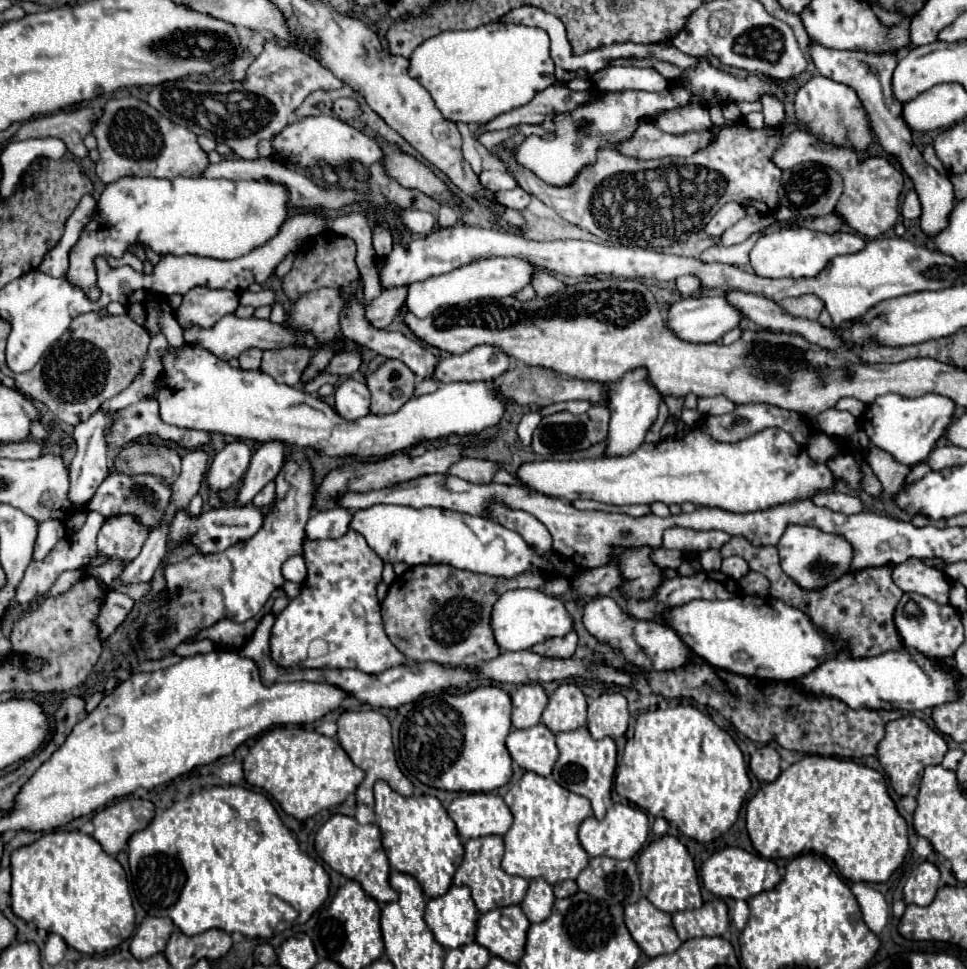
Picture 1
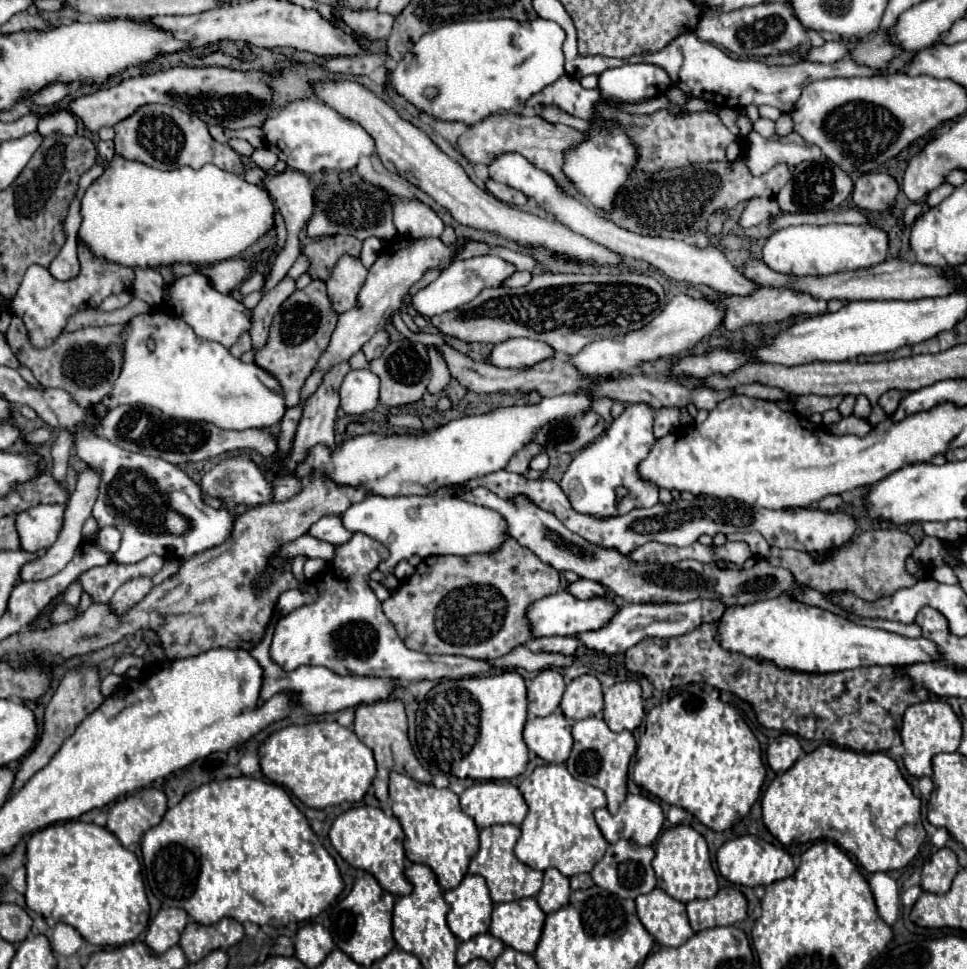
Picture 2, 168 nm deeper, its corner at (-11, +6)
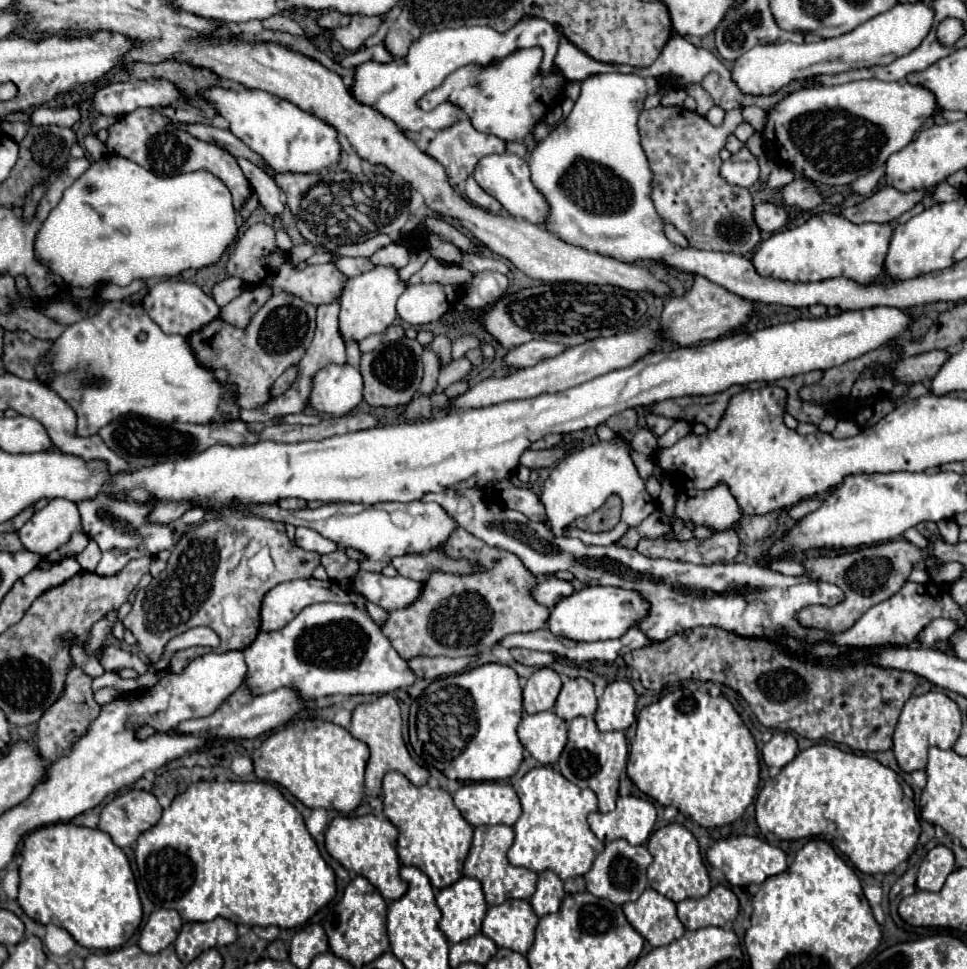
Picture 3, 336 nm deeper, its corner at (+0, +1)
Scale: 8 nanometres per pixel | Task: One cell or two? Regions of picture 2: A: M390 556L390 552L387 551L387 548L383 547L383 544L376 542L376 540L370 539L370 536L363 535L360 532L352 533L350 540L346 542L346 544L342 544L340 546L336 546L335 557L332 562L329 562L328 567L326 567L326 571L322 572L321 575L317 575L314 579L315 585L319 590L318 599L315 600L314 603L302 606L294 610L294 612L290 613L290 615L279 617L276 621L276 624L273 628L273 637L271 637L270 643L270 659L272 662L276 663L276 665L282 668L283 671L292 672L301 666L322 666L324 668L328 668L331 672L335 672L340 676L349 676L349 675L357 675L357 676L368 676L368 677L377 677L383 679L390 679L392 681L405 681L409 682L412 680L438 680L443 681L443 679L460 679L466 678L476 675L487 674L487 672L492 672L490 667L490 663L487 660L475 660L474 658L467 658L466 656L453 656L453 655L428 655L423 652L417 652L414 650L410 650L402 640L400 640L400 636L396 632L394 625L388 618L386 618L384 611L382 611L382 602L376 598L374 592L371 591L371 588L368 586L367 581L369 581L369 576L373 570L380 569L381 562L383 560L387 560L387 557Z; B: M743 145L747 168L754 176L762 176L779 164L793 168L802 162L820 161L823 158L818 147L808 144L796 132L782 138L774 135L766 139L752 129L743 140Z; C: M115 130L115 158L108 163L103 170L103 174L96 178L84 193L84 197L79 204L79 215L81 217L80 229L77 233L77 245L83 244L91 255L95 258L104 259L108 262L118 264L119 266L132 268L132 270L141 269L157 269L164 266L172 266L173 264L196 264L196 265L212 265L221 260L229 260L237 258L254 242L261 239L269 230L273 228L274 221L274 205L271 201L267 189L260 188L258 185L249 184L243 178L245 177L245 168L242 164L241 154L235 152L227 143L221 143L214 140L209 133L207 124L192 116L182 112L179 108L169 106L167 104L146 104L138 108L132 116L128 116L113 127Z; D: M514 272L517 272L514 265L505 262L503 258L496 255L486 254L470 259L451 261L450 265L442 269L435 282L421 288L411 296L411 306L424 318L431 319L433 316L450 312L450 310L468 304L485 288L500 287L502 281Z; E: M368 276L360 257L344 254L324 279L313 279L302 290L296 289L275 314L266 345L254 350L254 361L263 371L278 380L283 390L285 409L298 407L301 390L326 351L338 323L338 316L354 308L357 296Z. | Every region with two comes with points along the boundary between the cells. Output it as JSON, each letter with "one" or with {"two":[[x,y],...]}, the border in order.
{"A":"one","B":"one","C":{"two":[[115,155],[141,160],[159,169],[180,166],[198,168],[210,162],[242,178]]},"D":"one","E":{"two":[[324,281],[326,295],[331,306],[339,314]]}}

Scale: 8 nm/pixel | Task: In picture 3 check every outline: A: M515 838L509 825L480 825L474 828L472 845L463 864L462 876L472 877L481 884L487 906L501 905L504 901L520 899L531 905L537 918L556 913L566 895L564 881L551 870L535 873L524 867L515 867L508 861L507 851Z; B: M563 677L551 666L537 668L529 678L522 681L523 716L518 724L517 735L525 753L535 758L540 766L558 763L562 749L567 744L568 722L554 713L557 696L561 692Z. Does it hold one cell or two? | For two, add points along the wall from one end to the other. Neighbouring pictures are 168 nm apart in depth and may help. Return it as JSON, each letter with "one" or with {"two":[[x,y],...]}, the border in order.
{"A":{"two":[[538,874],[535,889],[529,900]]},"B":{"two":[[553,710],[538,712],[523,714]]}}

